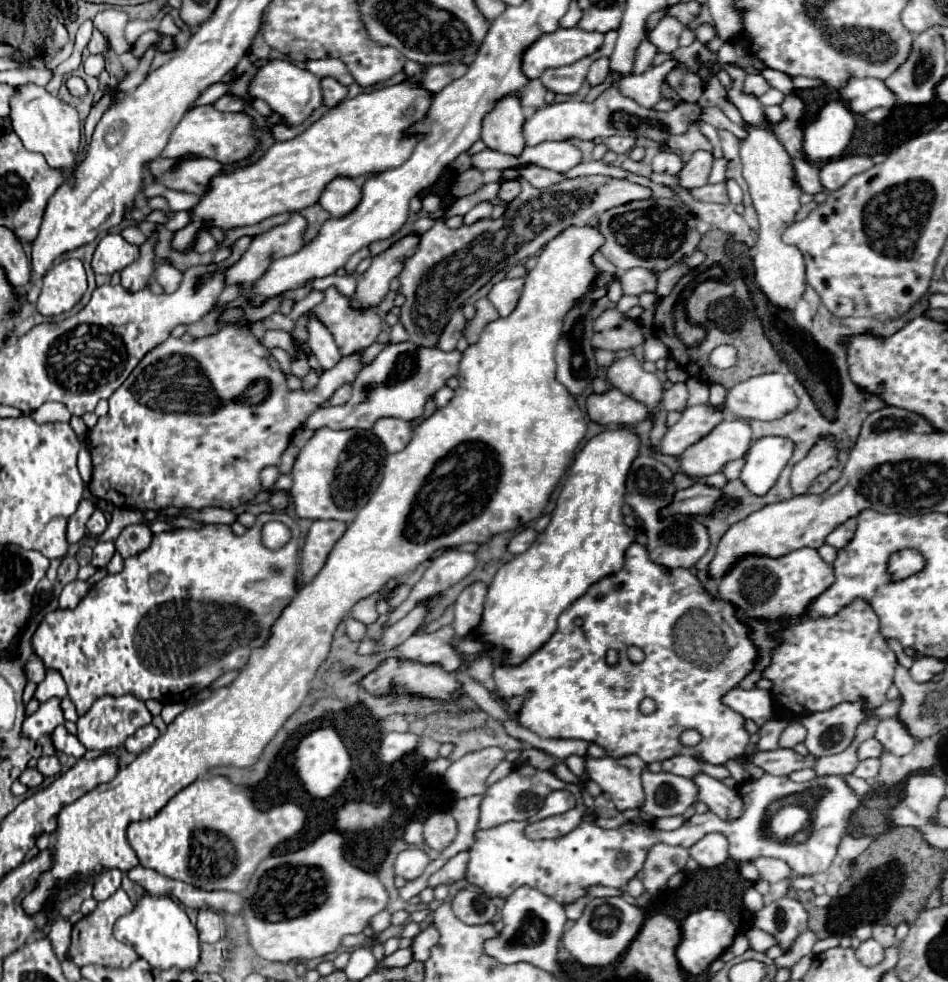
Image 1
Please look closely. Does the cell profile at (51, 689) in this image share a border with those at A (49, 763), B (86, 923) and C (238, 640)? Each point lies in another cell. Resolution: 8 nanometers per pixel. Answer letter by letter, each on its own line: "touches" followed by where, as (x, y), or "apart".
A: apart
B: apart
C: touches (61, 677)

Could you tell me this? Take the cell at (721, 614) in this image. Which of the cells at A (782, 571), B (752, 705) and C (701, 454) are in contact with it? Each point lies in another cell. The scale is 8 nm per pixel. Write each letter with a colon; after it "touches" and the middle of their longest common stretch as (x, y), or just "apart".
A: touches (730, 602)
B: touches (731, 707)
C: apart

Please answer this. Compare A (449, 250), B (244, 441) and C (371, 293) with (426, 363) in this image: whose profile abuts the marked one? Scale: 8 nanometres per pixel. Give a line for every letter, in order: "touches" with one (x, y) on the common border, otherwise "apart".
A: touches (421, 345)
B: touches (313, 412)
C: apart

